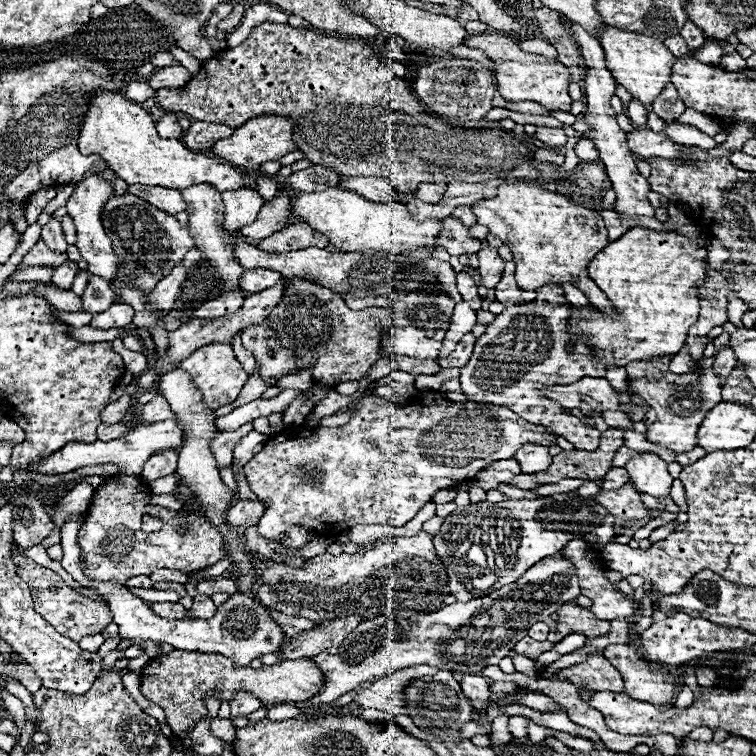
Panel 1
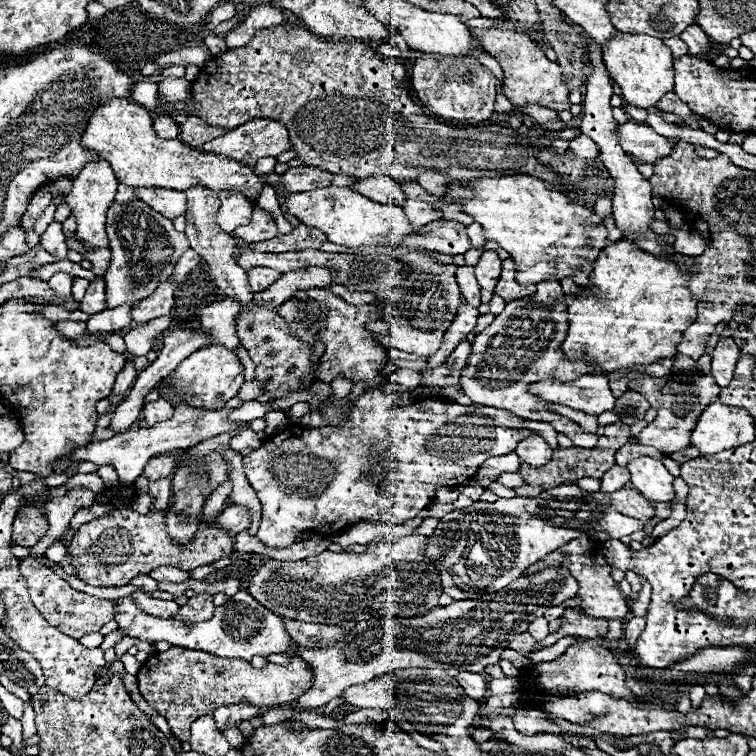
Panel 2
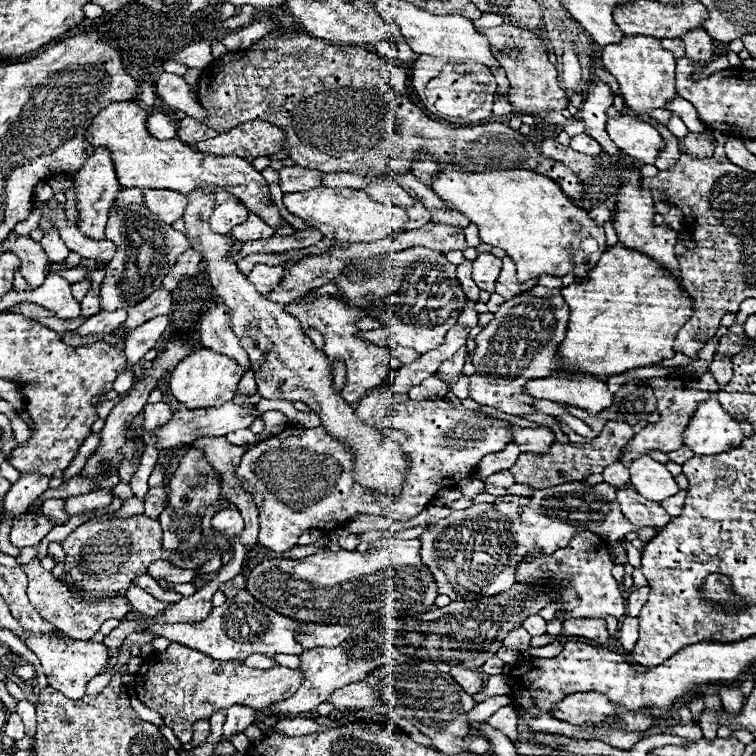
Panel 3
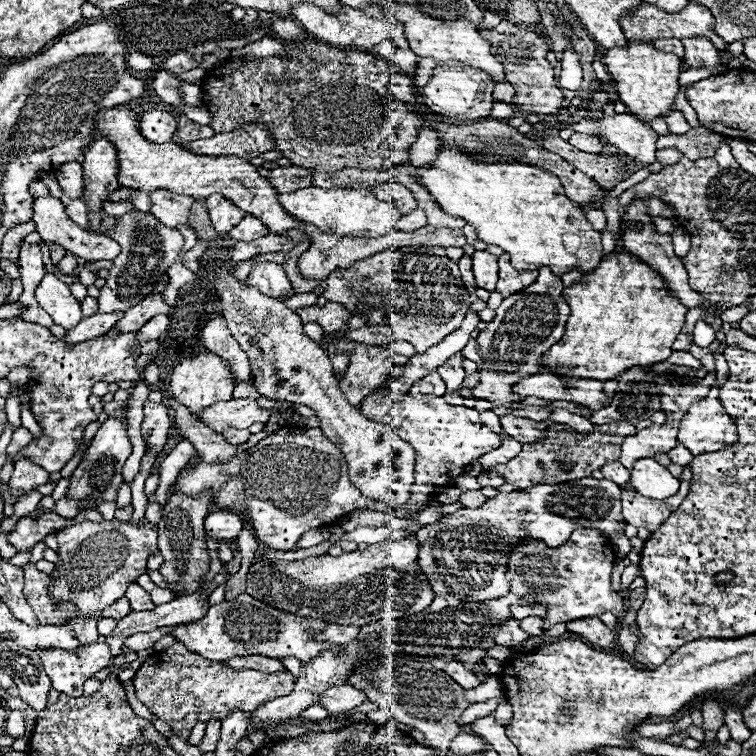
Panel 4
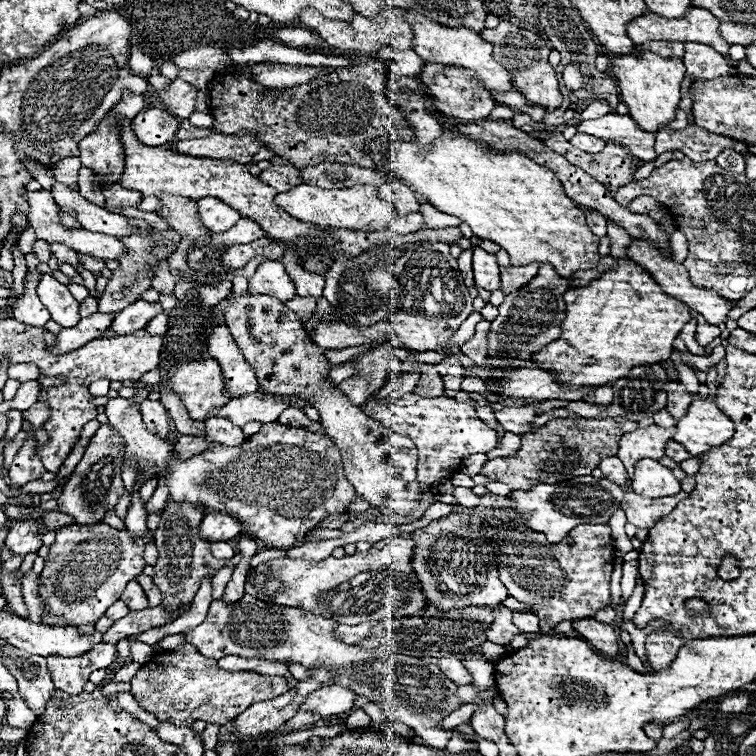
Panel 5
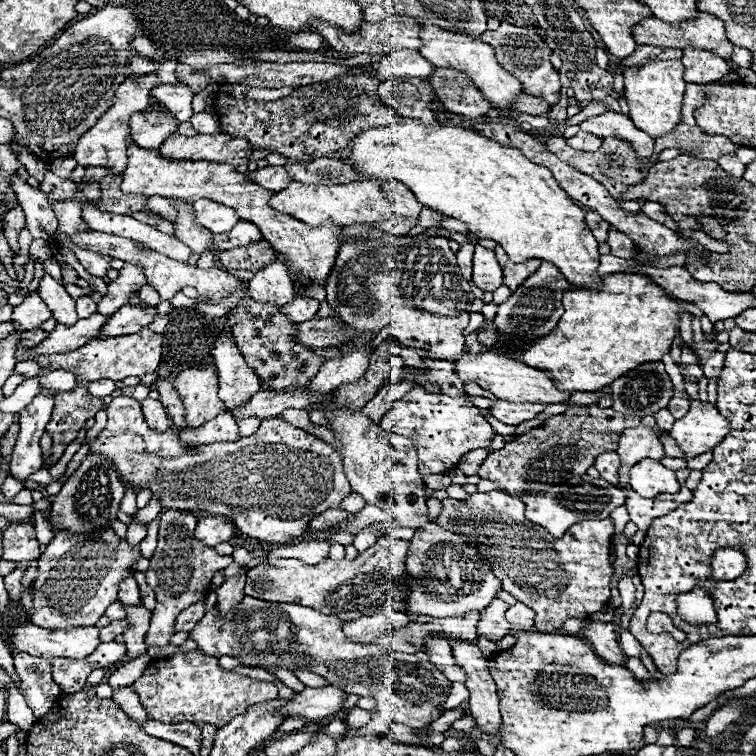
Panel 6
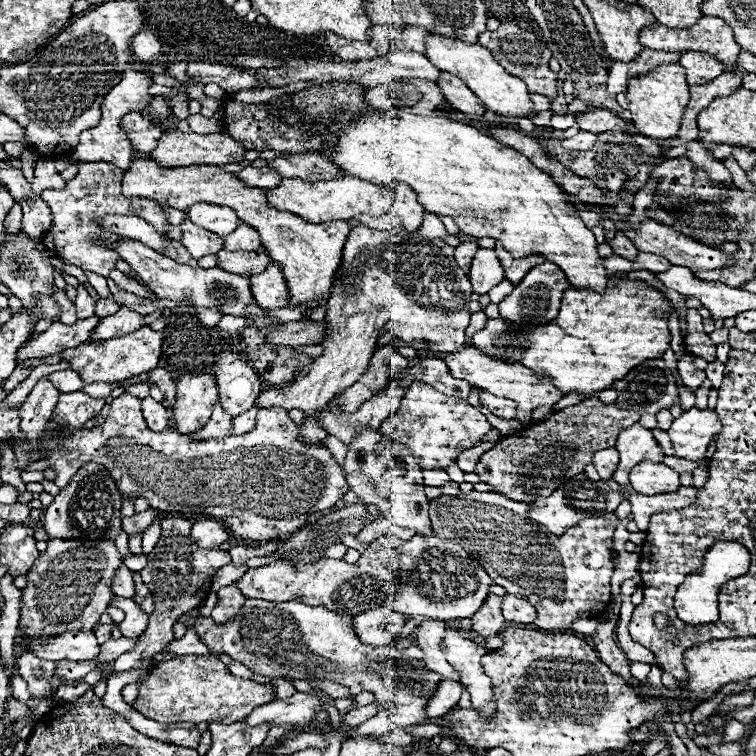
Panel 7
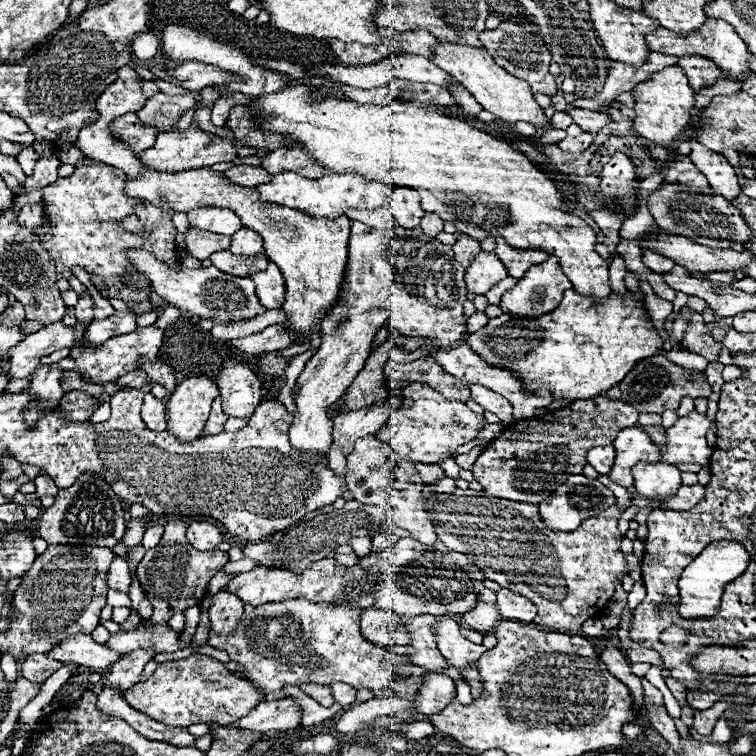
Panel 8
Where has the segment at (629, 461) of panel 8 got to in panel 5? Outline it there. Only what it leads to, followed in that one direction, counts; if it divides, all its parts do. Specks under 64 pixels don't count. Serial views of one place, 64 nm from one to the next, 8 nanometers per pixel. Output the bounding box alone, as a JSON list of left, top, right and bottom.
[618,426,674,474]

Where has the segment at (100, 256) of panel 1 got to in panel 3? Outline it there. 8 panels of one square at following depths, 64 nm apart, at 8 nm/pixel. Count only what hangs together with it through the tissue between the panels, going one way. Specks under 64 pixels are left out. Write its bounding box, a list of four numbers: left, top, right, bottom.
[74,148,120,240]

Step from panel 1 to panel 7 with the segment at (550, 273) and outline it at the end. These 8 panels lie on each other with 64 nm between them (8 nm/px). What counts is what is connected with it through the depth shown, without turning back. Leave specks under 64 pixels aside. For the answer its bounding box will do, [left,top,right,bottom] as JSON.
[326,108,608,294]

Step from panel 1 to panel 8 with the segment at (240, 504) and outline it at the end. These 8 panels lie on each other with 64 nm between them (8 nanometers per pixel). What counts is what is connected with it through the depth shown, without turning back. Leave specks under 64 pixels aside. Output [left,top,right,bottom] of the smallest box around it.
[186,522,224,550]

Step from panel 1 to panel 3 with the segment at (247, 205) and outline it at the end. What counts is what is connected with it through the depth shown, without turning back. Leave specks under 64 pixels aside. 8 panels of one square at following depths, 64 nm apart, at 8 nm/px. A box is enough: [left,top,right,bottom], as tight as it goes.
[210,192,248,234]

